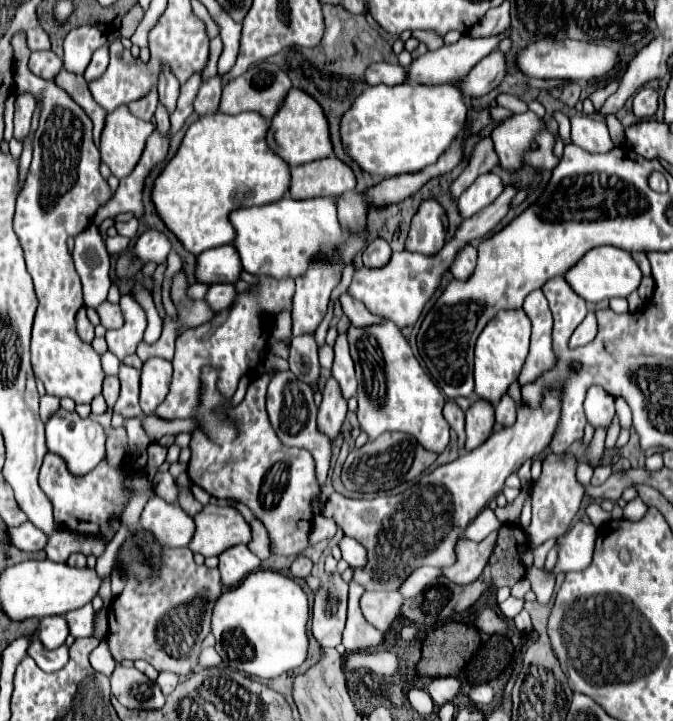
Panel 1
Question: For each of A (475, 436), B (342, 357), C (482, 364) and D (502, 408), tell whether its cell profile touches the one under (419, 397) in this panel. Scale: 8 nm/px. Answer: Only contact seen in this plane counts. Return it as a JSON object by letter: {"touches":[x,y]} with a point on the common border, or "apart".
{"A":"apart","B":{"touches":[353,363]},"C":"apart","D":"apart"}

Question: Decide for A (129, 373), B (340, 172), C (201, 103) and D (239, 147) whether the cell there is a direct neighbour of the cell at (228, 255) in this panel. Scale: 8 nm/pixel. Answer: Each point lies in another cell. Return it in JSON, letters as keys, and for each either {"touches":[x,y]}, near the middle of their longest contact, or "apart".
{"A":"apart","B":"apart","C":"apart","D":{"touches":[213,248]}}

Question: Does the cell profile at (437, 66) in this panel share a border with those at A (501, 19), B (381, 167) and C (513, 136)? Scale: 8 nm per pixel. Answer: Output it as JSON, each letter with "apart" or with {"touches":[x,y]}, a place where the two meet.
{"A":{"touches":[484,36]},"B":{"touches":[429,84]},"C":"apart"}

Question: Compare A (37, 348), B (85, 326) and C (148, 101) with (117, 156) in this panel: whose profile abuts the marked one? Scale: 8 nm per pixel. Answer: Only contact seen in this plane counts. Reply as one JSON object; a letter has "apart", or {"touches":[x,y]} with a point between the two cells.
{"A":{"touches":[99,154]},"B":"apart","C":{"touches":[136,115]}}

